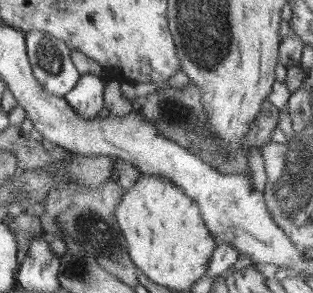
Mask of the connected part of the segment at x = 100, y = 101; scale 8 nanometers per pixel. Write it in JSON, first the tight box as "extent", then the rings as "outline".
{"extent":[65,74,106,118],"outline":[[[84,74],[77,84],[65,95],[65,100],[83,118],[98,118],[104,105],[106,78],[94,74]]]}

